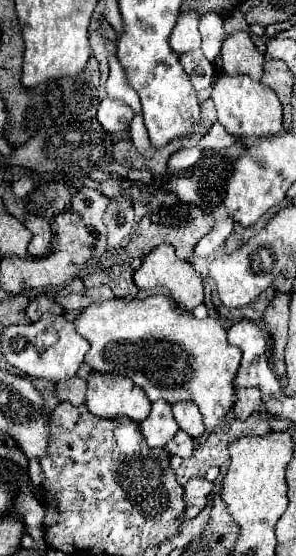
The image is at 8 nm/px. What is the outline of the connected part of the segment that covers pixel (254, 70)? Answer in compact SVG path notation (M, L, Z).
M237 31L221 45L221 69L227 75L249 75L259 81L263 75L263 55L255 49L249 33Z

